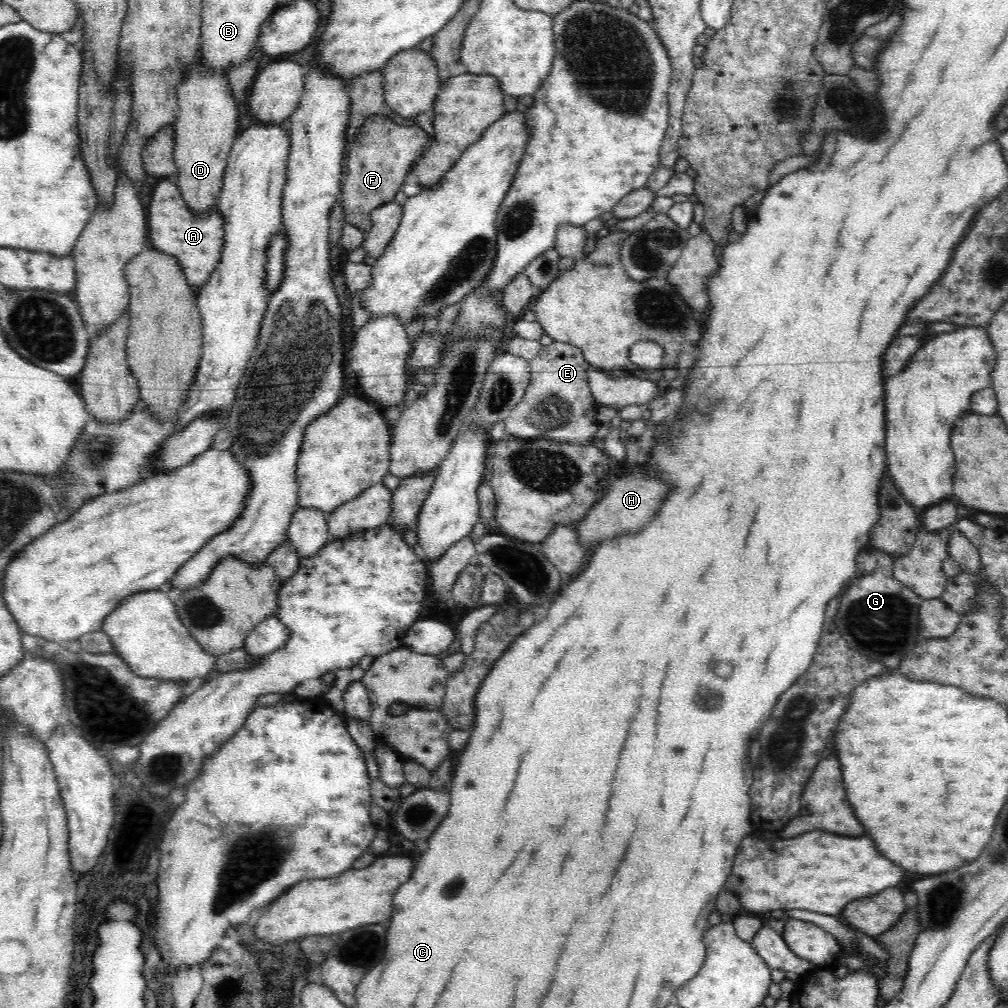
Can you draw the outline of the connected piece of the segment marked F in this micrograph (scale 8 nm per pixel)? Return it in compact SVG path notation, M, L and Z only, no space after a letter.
M379 113L368 116L347 146L340 197L345 222L367 233L372 226L372 210L394 200L416 158L425 152L426 142L428 136L418 125L398 125Z

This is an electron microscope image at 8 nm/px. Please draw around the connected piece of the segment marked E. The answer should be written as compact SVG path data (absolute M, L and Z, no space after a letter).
M554 340L542 346L538 356L528 360L531 379L524 399L505 421L508 435L520 439L544 439L559 443L590 445L603 425L596 420L600 405L594 401L588 386L591 364L573 344Z

